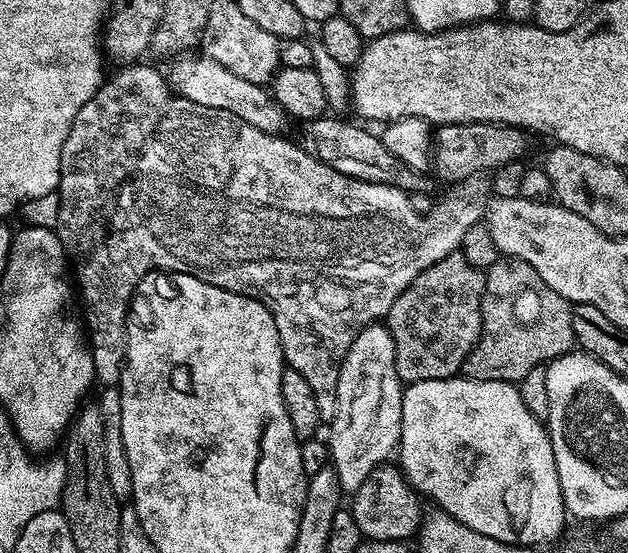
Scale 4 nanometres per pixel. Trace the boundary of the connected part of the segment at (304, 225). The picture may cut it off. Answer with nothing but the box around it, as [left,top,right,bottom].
[56,65,487,423]

